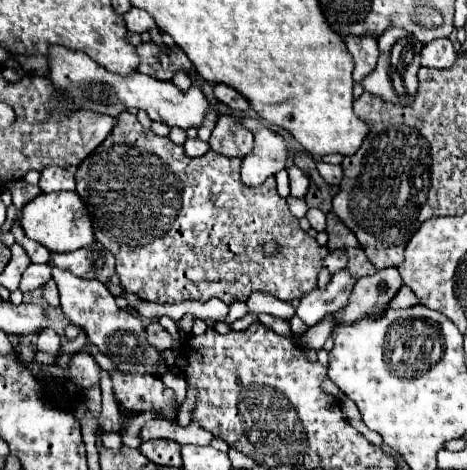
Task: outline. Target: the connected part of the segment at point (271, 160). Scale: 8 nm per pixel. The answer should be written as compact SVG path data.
M240 117L240 123L254 133L254 149L242 161L242 181L246 185L262 185L266 177L286 167L290 149L280 133L268 129L258 119Z

